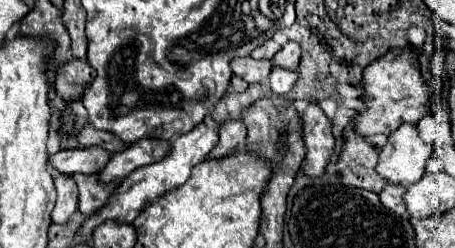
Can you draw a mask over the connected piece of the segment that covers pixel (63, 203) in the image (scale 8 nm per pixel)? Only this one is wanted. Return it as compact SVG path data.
M59 173L55 177L57 187L57 203L53 209L53 223L65 223L77 211L77 185L73 183L71 175Z

